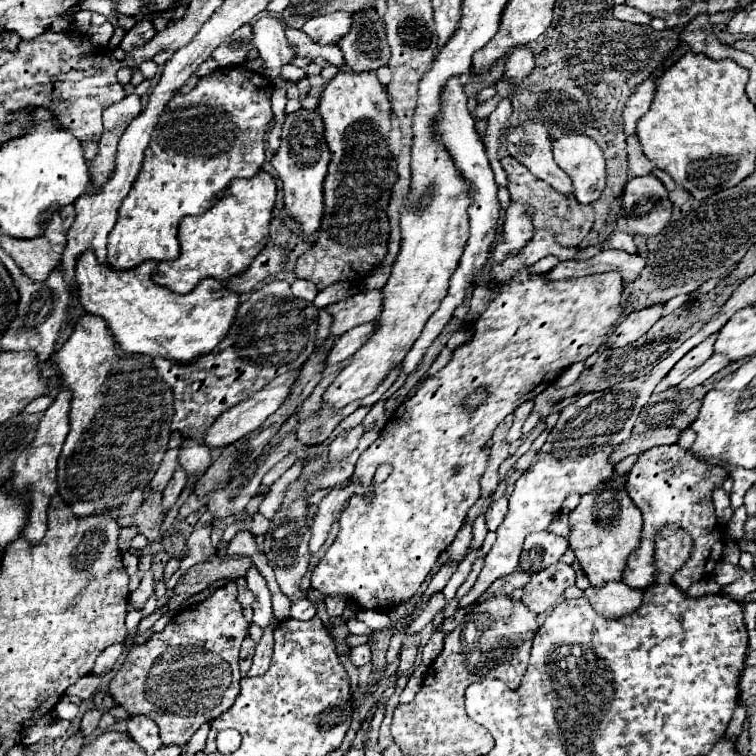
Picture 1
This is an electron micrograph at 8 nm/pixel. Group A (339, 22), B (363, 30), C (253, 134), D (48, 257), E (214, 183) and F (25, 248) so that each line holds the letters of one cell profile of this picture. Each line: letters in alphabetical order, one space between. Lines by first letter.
A
B
C E
D F

